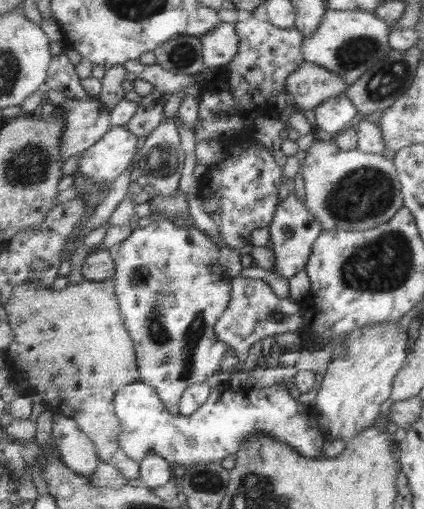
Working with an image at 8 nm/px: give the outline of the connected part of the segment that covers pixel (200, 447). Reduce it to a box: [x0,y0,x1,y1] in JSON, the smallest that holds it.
[114,382,331,470]

